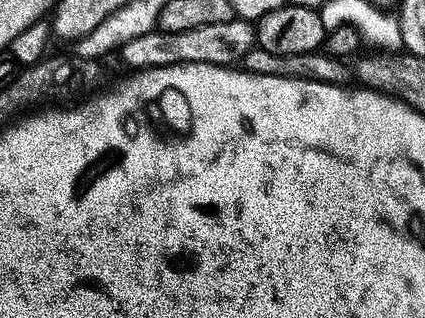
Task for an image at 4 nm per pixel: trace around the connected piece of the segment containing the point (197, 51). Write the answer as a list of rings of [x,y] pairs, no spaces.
[[[235,19],[231,23],[219,23],[215,27],[199,27],[196,31],[183,31],[183,35],[171,35],[154,31],[127,42],[119,50],[119,56],[133,71],[177,67],[187,63],[207,63],[208,65],[236,66],[244,62],[245,56],[258,48],[257,26],[252,21]]]

